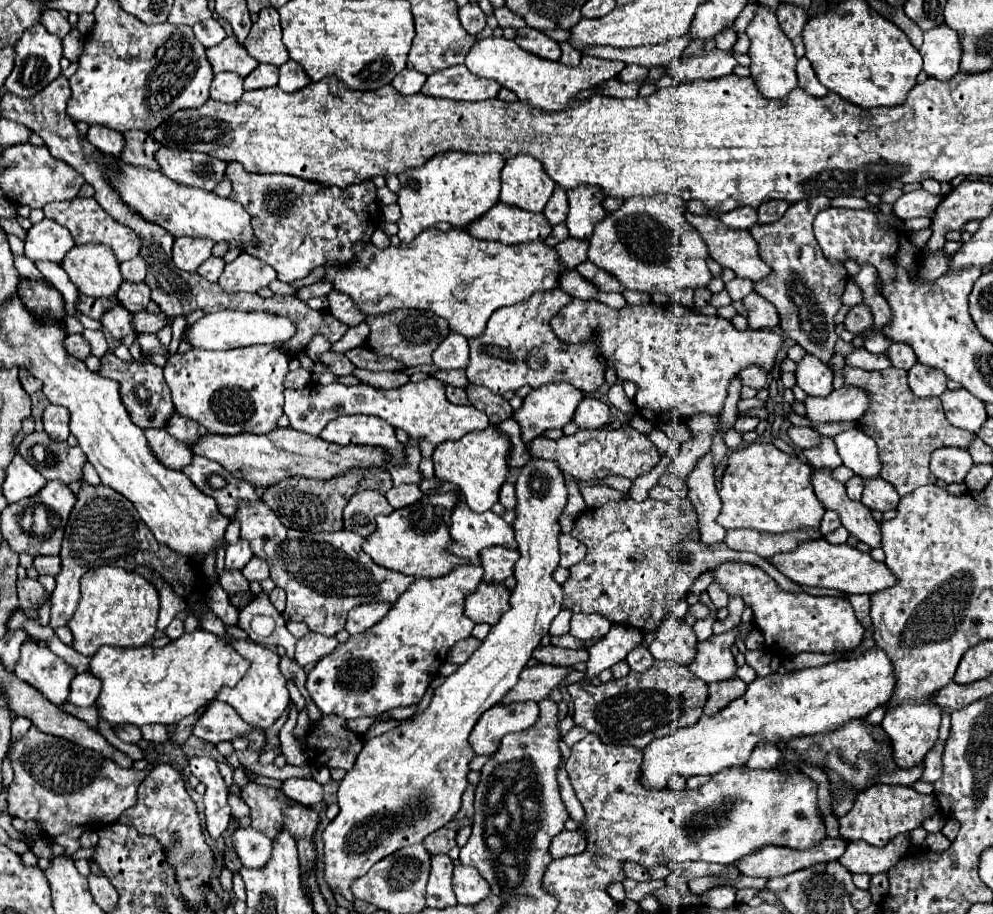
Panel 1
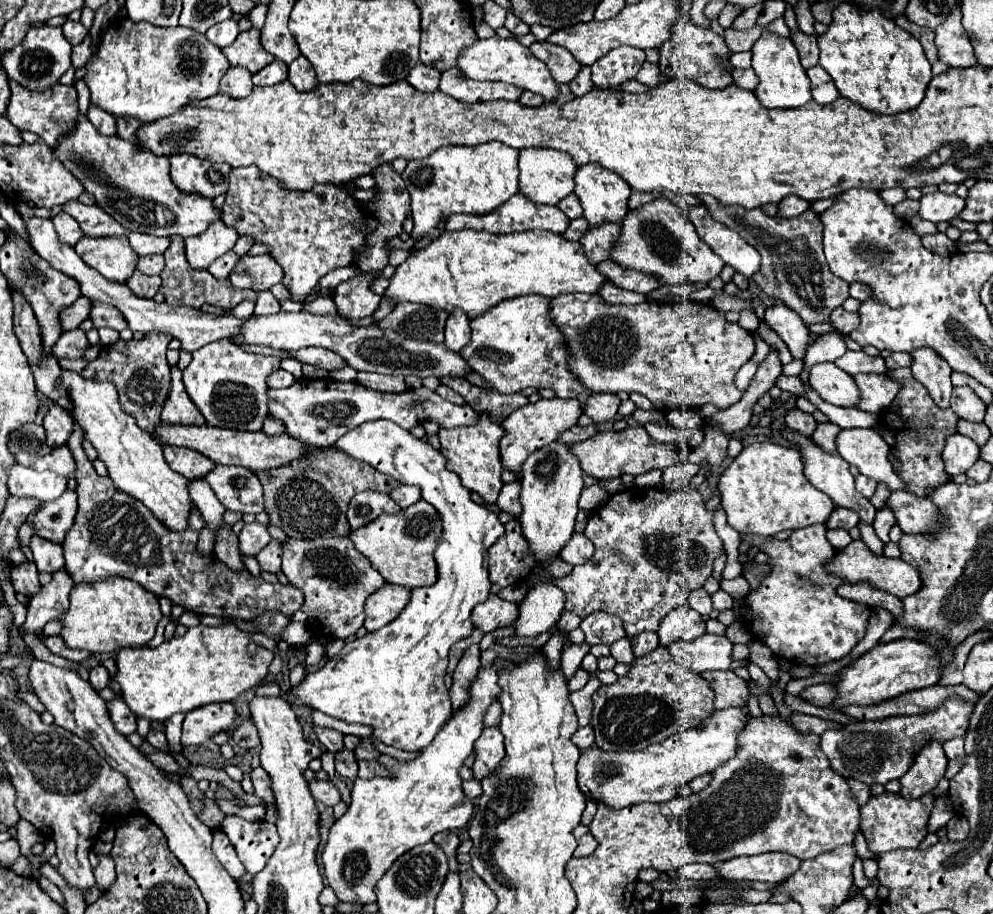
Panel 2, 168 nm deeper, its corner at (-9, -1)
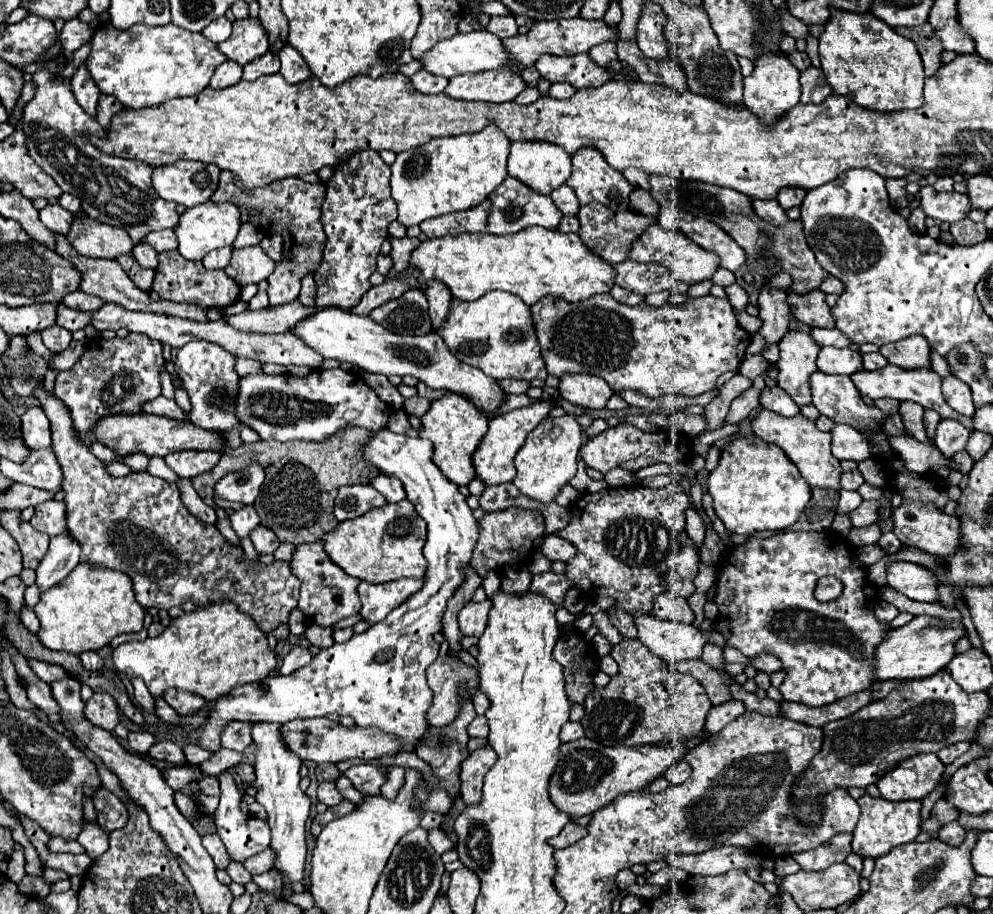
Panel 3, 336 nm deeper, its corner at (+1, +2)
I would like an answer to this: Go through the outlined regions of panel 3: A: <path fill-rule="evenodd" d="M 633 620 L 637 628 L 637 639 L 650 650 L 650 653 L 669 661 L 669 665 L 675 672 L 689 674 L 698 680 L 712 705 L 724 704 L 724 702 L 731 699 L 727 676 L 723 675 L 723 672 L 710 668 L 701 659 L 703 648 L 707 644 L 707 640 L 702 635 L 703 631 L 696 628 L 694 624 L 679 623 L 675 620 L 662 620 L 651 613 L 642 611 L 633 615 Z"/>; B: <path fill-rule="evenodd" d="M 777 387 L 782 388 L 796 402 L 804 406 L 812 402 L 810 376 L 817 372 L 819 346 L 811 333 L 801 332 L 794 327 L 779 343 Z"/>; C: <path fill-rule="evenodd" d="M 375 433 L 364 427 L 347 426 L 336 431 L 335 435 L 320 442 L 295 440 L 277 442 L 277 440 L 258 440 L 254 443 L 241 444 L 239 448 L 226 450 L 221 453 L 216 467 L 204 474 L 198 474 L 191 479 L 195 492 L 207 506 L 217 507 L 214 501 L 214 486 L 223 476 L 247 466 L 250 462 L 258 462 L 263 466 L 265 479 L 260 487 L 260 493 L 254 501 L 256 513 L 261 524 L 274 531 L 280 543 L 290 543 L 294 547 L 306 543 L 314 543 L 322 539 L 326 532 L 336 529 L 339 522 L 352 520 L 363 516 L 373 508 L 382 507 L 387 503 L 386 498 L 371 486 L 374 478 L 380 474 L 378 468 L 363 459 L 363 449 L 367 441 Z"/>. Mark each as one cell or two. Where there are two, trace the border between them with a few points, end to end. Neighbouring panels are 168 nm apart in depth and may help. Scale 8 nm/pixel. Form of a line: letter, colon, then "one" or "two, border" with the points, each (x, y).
A: two, border (700, 659), (690, 658), (670, 662)
B: one
C: two, border (370, 484), (346, 484), (337, 491), (332, 504), (332, 514), (339, 521)

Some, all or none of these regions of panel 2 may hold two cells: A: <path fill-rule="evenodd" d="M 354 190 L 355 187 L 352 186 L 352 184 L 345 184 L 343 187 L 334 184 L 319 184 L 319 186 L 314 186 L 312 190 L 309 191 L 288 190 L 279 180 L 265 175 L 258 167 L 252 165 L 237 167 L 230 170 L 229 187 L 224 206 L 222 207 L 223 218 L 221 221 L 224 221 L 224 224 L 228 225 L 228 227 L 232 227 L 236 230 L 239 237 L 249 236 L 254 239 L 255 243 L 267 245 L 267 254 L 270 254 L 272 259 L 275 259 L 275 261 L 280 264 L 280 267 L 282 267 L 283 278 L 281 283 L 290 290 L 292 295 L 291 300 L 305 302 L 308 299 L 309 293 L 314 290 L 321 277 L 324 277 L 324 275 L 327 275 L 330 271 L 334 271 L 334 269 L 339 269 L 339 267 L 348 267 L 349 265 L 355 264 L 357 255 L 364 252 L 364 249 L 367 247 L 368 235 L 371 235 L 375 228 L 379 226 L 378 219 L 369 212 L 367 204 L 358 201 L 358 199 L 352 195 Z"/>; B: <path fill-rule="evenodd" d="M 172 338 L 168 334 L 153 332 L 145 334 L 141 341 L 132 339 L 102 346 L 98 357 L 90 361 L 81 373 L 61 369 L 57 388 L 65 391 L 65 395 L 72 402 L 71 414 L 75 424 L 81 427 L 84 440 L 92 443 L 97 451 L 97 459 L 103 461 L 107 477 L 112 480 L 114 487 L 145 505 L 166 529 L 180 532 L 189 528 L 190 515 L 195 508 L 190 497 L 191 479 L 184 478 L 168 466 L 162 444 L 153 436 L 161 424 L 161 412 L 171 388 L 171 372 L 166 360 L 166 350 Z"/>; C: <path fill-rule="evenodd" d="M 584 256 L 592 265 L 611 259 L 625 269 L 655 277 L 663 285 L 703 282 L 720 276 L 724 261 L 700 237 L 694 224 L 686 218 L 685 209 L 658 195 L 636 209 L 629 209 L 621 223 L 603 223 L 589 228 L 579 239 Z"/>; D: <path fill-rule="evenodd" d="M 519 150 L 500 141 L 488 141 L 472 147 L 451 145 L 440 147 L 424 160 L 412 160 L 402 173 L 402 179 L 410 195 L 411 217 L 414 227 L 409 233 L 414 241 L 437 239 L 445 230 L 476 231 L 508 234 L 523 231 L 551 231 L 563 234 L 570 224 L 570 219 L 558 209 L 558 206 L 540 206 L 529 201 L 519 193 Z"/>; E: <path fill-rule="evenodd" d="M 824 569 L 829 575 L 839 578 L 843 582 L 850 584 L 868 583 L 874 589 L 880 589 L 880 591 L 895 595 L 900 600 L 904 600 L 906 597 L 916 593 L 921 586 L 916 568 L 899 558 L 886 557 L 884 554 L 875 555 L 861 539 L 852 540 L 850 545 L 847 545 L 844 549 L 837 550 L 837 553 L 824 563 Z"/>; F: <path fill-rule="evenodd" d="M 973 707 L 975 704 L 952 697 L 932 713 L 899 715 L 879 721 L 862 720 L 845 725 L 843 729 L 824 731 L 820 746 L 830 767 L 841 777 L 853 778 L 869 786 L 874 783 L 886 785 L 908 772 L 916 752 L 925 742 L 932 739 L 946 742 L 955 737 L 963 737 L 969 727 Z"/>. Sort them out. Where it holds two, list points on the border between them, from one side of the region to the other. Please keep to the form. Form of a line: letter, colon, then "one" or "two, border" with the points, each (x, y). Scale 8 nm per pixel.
A: one
B: two, border (80, 374), (87, 378), (109, 381), (117, 390), (119, 404), (142, 428), (152, 434)
C: two, border (621, 223), (618, 237), (610, 250), (611, 258)
D: two, border (518, 192), (512, 194), (490, 212), (475, 215), (453, 214), (445, 222), (445, 229)
E: one
F: one

